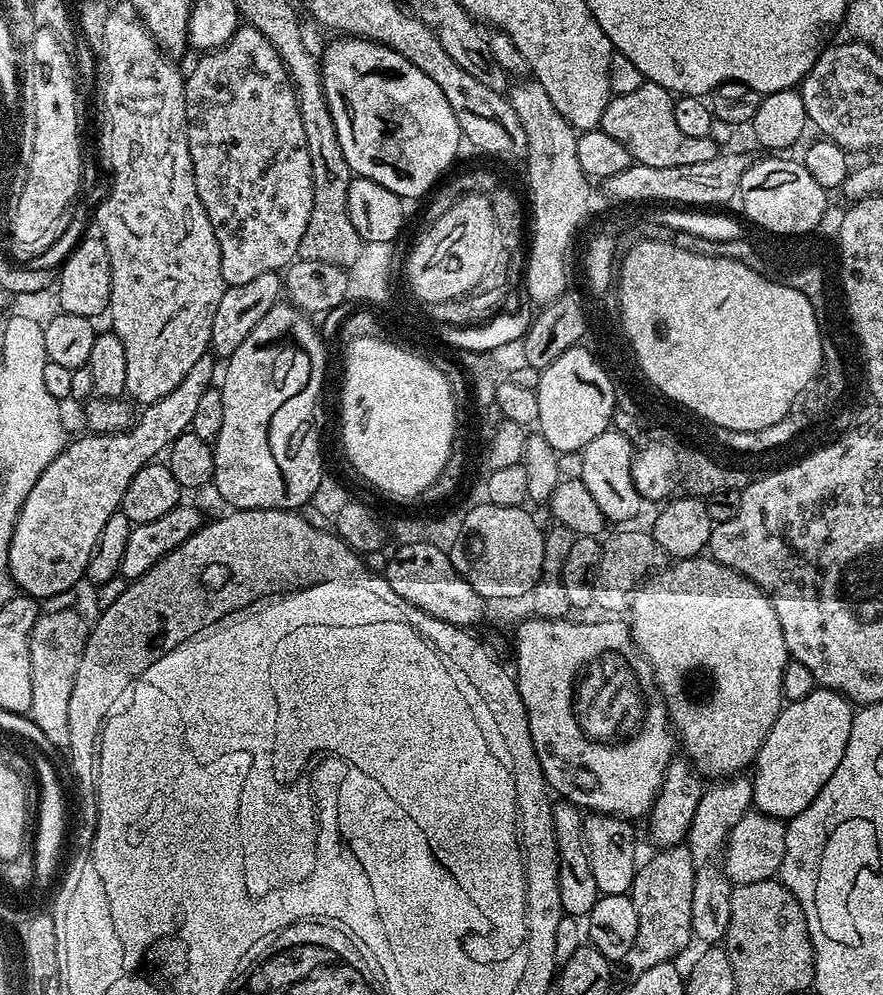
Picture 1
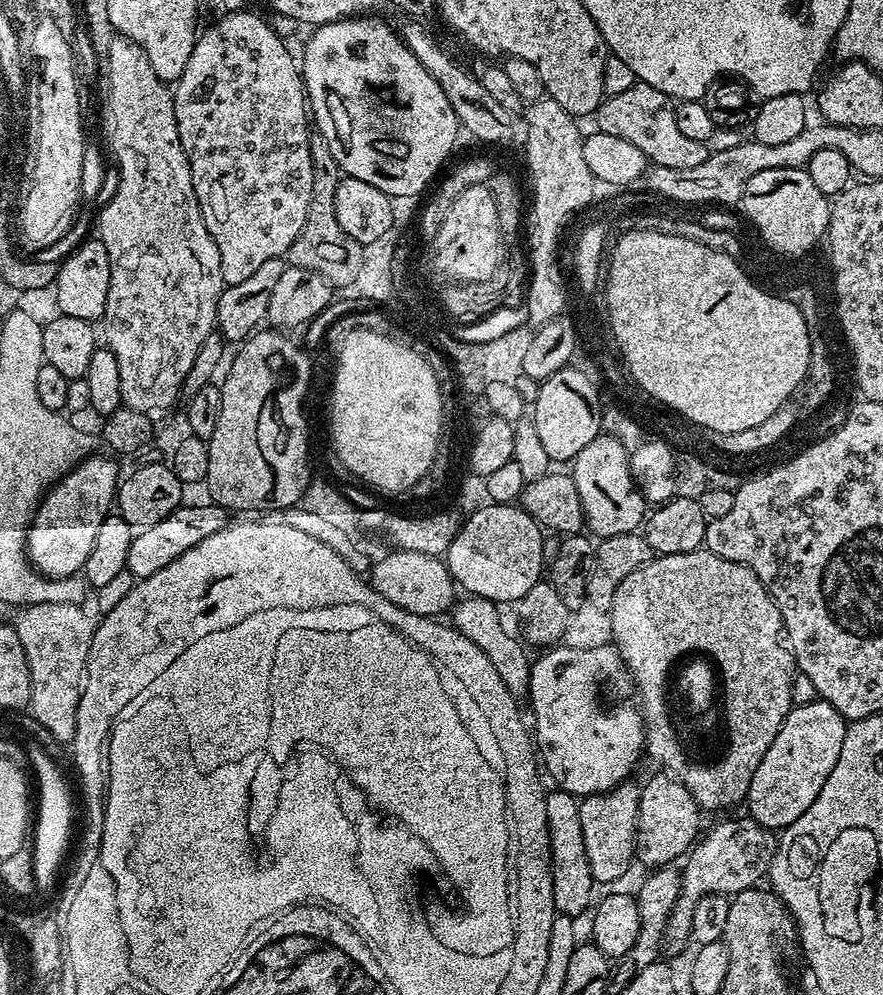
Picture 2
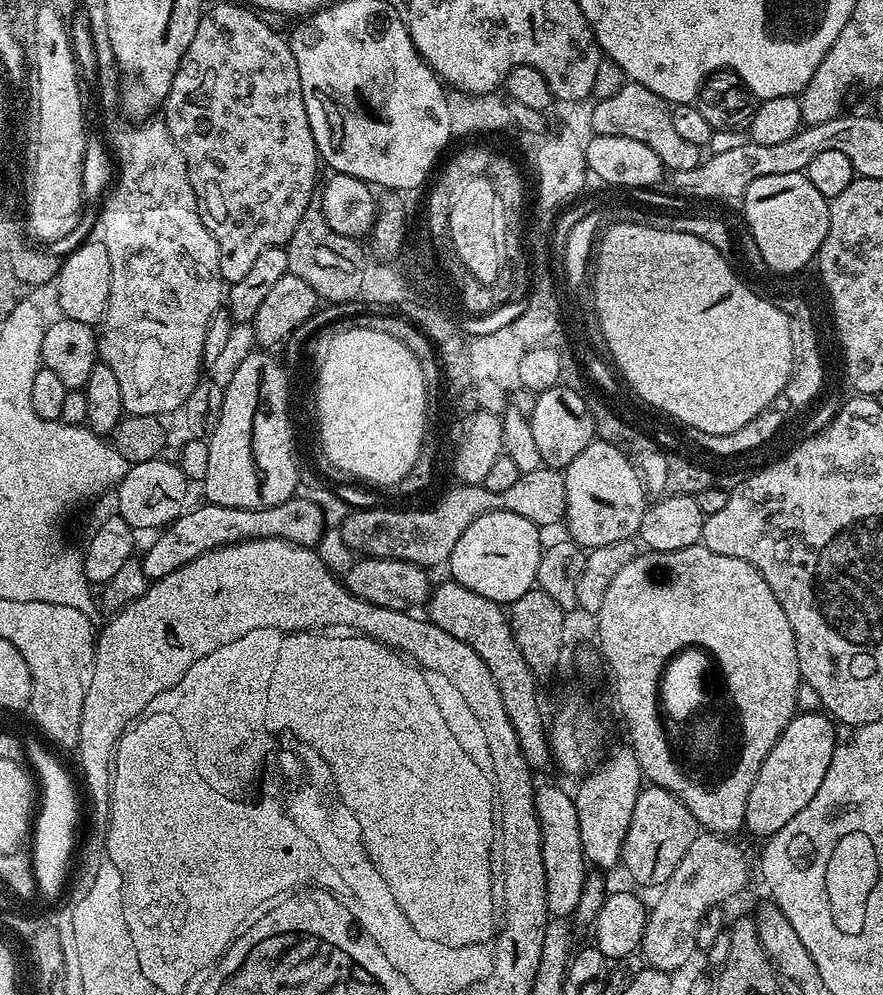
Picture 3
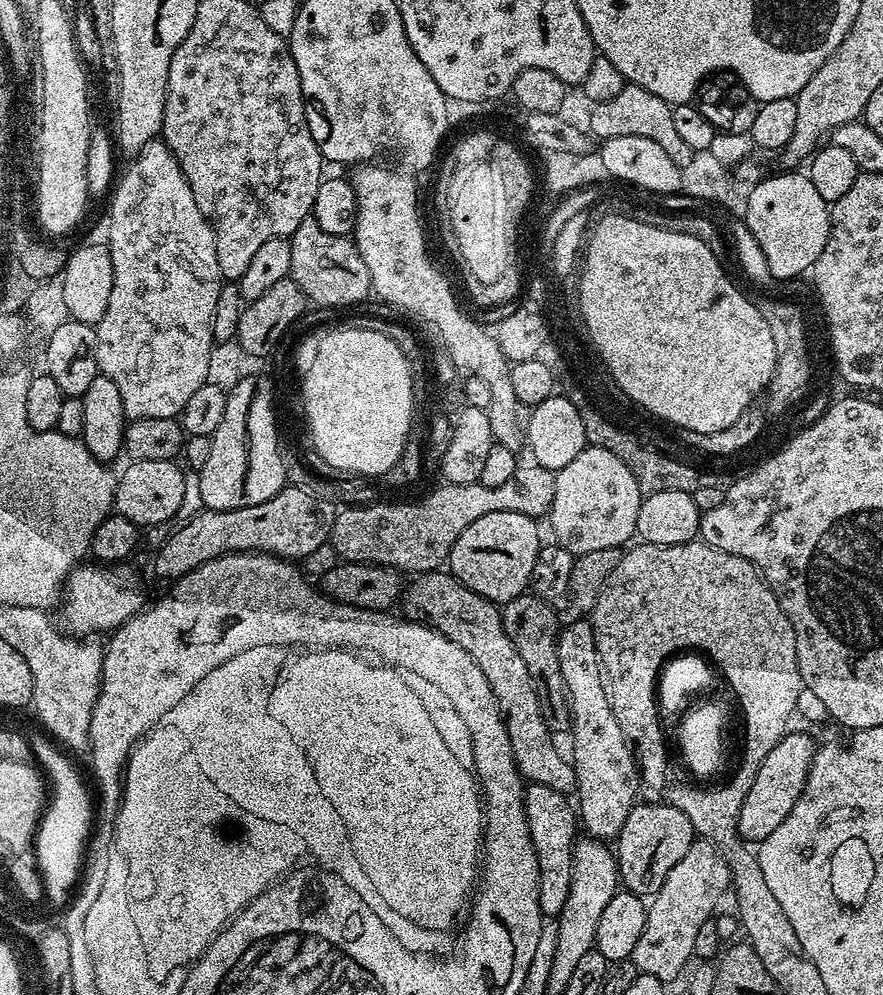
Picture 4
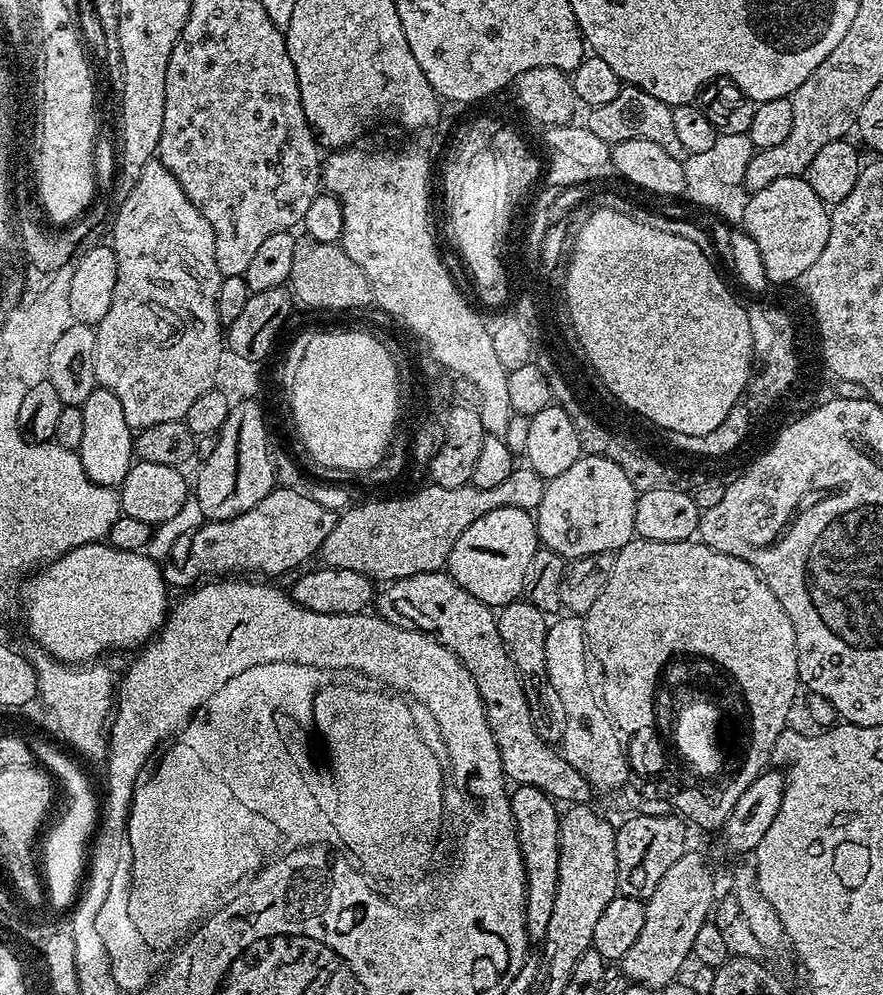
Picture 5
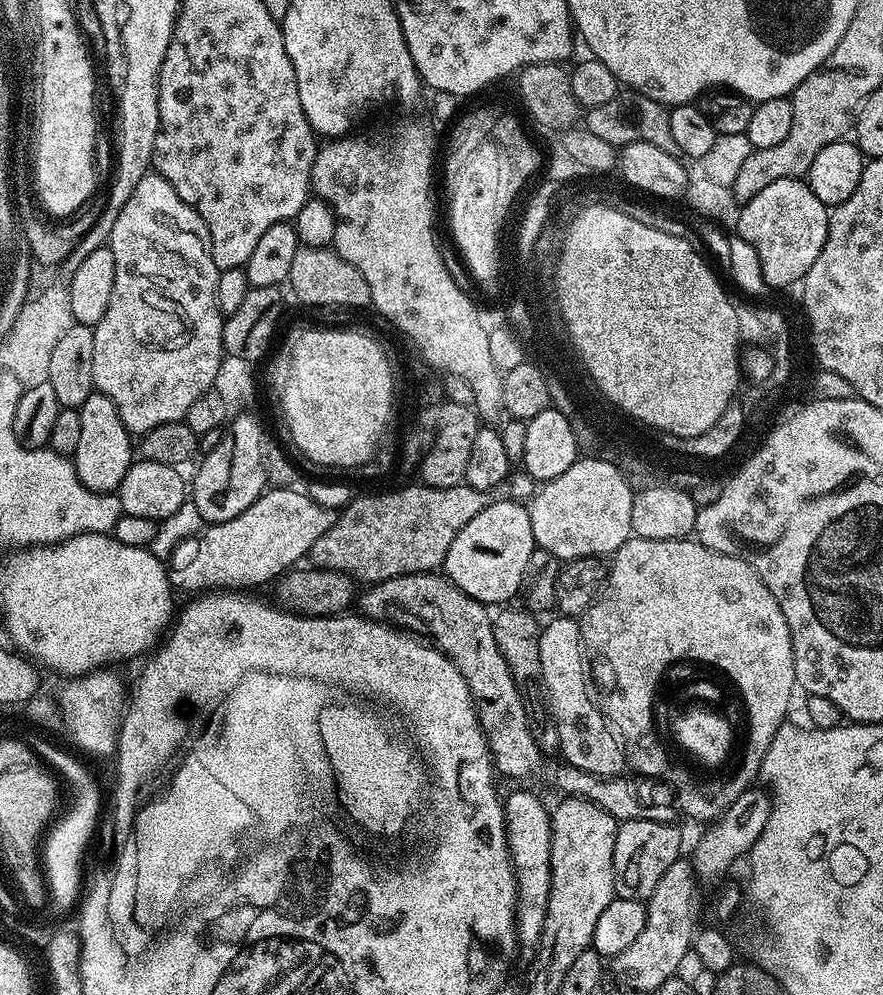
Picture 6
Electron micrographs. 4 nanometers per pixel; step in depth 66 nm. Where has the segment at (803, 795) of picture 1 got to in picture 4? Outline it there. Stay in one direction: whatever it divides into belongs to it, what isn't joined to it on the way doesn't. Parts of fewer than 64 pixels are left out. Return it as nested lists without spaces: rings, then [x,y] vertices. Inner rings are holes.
[[[792,730],[776,743],[770,754],[766,754],[762,766],[758,766],[758,774],[738,814],[736,828],[740,832],[741,840],[745,842],[765,840],[770,834],[774,834],[774,830],[778,830],[778,826],[782,826],[782,822],[786,822],[786,814],[794,810],[794,802],[798,802],[798,798],[804,793],[817,747],[817,741],[812,741],[806,733]]]

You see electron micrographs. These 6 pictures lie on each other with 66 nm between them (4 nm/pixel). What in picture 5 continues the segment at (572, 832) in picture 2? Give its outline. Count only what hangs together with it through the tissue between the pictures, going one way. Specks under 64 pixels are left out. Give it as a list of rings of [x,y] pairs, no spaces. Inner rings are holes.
[[[517,784],[511,789],[512,813],[516,823],[516,837],[522,850],[522,862],[526,870],[526,890],[528,891],[528,934],[533,941],[543,941],[550,926],[550,914],[554,914],[554,896],[558,894],[558,854],[560,853],[560,818],[557,801],[534,786]]]

